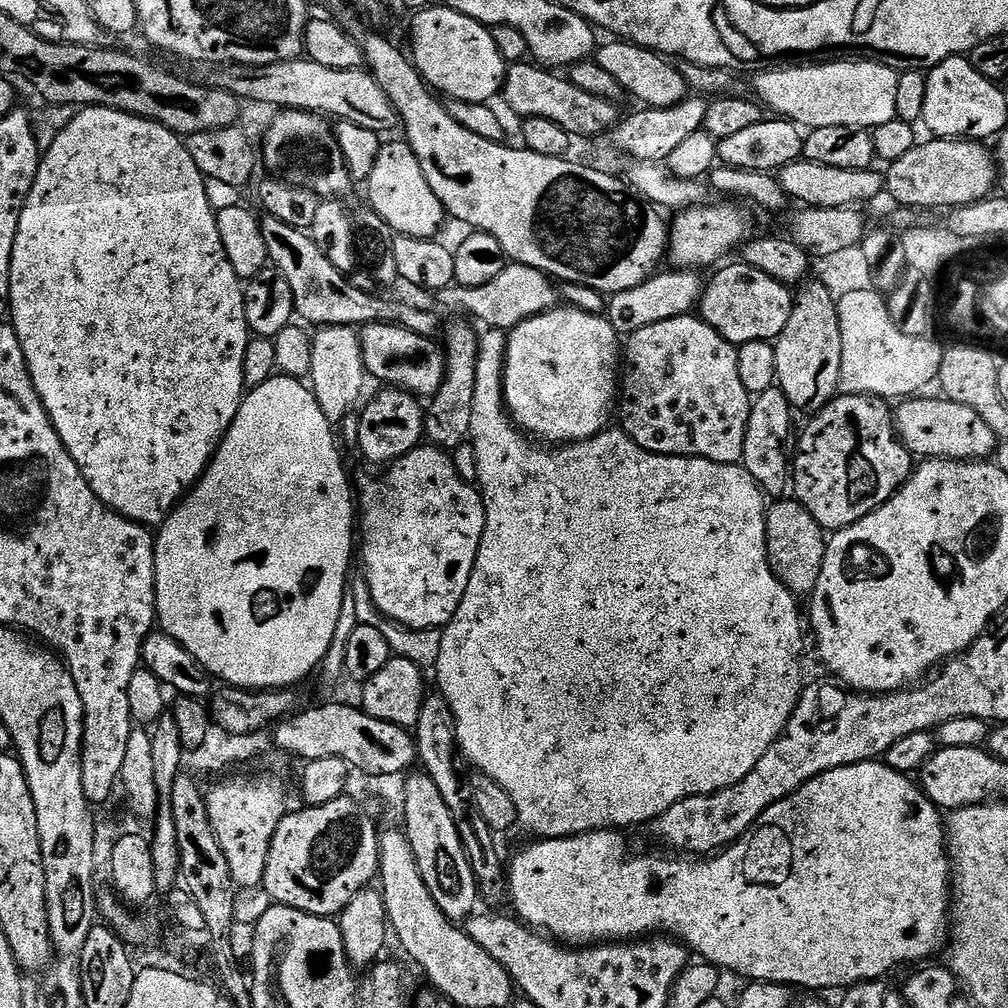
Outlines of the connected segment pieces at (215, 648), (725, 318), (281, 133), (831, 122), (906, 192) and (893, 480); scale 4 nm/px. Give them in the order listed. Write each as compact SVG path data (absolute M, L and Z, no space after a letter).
M277 374L272 376L266 382L262 382L262 386L251 389L245 395L244 401L240 403L238 414L234 418L234 422L230 426L230 430L225 434L224 439L220 441L218 450L212 455L212 461L208 464L203 476L197 484L190 489L184 499L172 509L171 514L164 519L163 524L159 525L158 531L155 533L156 541L156 618L158 621L159 631L169 635L170 638L176 639L193 657L204 667L209 675L217 681L225 680L225 685L231 686L236 690L263 690L266 688L291 688L299 685L299 680L304 680L312 671L314 673L321 667L323 660L326 658L327 651L331 648L334 641L334 634L338 625L339 614L342 613L343 598L348 587L348 567L352 564L352 552L354 556L354 541L358 536L358 512L354 507L354 488L348 485L348 472L344 469L344 460L340 457L340 448L336 445L336 436L332 433L334 424L326 418L323 413L322 406L316 400L313 389L307 383L301 382L299 379Z
M743 262L723 268L721 267L721 272L713 278L712 285L709 283L703 289L703 296L698 303L700 319L718 330L722 338L737 346L759 340L775 342L782 330L786 330L786 322L790 322L794 303L793 289L770 278L770 274Z
M284 110L268 128L264 136L262 160L276 172L285 172L297 185L310 188L320 198L339 197L352 180L348 177L348 168L344 165L346 153L336 141L333 125L328 125L323 115L313 111Z
M836 58L831 62L772 66L753 76L756 77L751 77L750 84L757 92L755 95L769 109L772 107L777 117L792 120L804 130L822 126L858 126L873 130L897 119L900 72L874 60Z
M932 138L929 144L917 143L908 154L887 165L886 192L897 200L897 205L923 210L923 208L944 208L951 210L966 207L967 204L986 200L998 188L998 161L983 143L963 138Z
M840 394L809 420L794 448L790 484L795 499L808 508L823 529L839 530L866 518L912 475L914 457L900 441L889 401Z

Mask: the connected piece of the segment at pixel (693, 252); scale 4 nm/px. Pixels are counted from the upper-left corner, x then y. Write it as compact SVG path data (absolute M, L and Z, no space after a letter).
M705 202L691 208L685 208L675 213L676 221L670 224L668 250L666 260L673 269L703 270L711 264L719 265L723 256L739 249L749 239L748 220L739 203L720 202L724 204L711 204Z

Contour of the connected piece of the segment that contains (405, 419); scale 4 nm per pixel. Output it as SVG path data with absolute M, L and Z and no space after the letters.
M391 386L383 389L368 405L363 405L364 413L360 416L360 452L372 464L384 464L383 466L391 466L391 464L405 456L410 450L421 447L422 441L425 439L425 405L413 393L406 392L402 388L394 388Z

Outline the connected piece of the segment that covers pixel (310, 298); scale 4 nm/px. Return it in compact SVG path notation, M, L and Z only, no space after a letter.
M279 222L273 223L273 225L273 228L269 227L266 232L268 259L274 265L275 271L282 273L286 278L286 282L290 282L290 290L294 294L294 302L296 303L295 315L301 321L309 320L310 323L316 324L315 326L342 326L343 324L363 326L377 322L387 322L389 324L398 324L414 334L422 334L429 338L437 335L435 332L440 328L440 320L434 313L427 312L424 308L411 308L408 304L399 304L396 300L379 300L378 297L372 296L371 291L355 289L349 277L340 272L334 262L330 262L330 258L326 258L326 254L322 254L322 250L313 242L307 231L300 231Z

